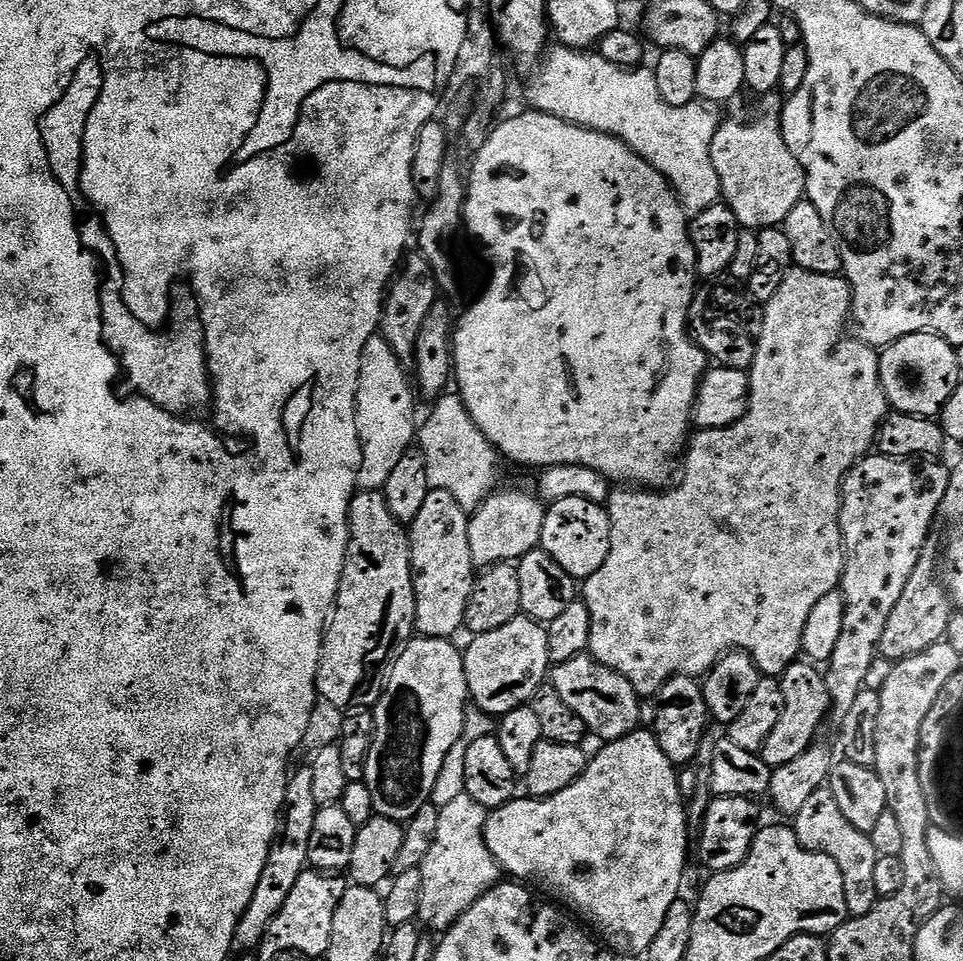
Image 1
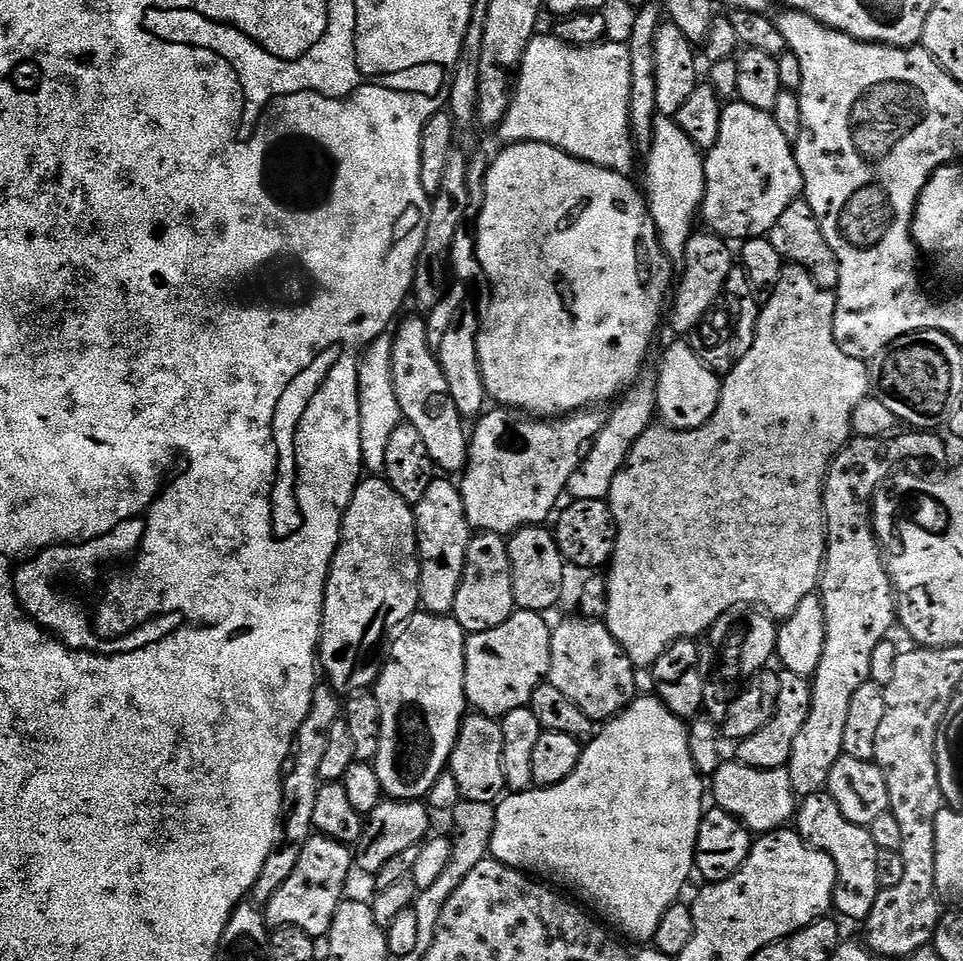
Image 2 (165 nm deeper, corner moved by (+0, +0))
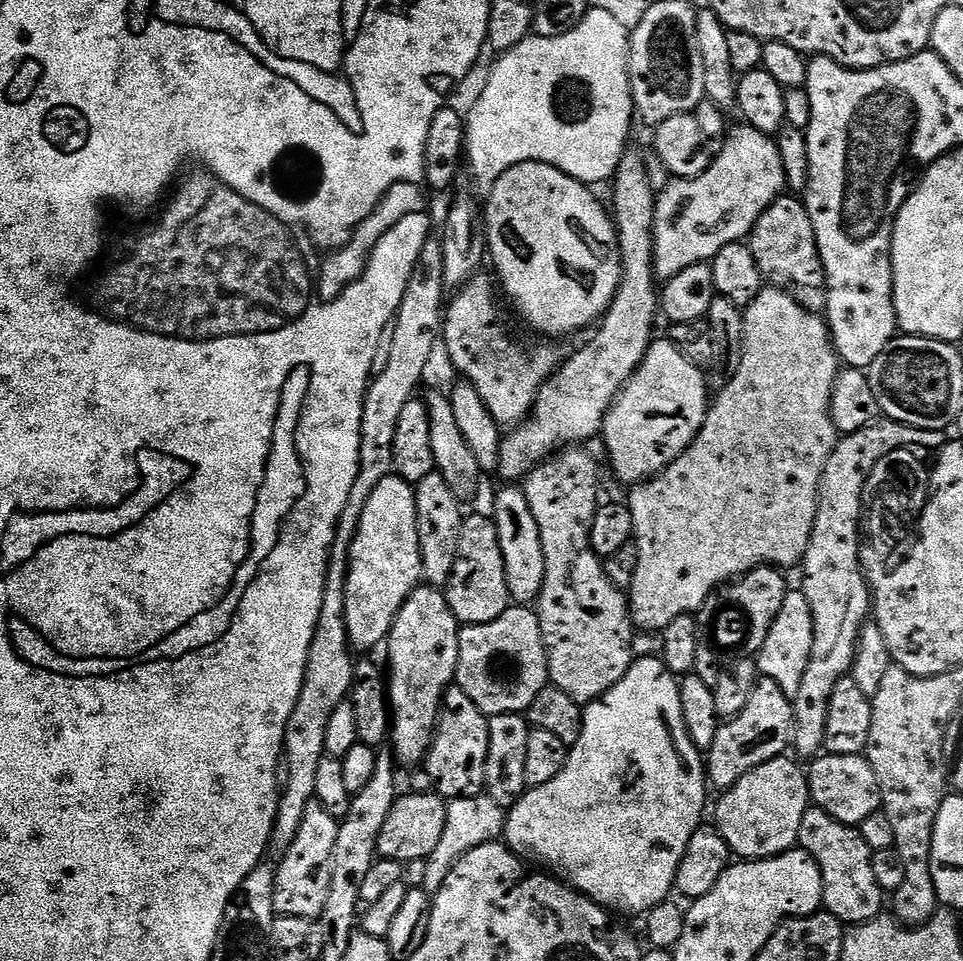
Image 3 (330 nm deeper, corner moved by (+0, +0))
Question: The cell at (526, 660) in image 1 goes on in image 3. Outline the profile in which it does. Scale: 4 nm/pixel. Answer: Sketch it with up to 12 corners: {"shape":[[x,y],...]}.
{"shape":[[539,615],[461,627],[455,683],[489,718],[550,684]]}

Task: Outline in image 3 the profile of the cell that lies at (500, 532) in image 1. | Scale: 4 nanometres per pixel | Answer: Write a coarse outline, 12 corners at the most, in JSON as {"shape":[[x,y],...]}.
{"shape":[[625,151],[611,185],[620,285],[501,439],[498,476],[601,435],[652,345],[657,193]]}

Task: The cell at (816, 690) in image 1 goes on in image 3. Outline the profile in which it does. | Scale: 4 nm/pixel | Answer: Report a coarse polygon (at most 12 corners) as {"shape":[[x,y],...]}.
{"shape":[[761,676],[742,714],[706,752],[706,779],[727,790],[785,755],[796,715]]}

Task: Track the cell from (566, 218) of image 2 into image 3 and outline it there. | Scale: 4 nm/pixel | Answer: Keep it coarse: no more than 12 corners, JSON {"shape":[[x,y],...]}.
{"shape":[[522,162],[487,193],[499,287],[541,337],[620,285],[593,189]]}

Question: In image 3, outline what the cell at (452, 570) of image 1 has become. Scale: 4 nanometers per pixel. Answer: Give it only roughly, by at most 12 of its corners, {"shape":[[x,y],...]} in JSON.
{"shape":[[438,471],[415,490],[423,579],[443,589],[462,502]]}

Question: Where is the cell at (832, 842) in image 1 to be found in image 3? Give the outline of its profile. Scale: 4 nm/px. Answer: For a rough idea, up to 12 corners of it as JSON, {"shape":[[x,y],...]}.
{"shape":[[809,806],[798,844],[822,870],[823,911],[846,926],[885,911],[873,851]]}

